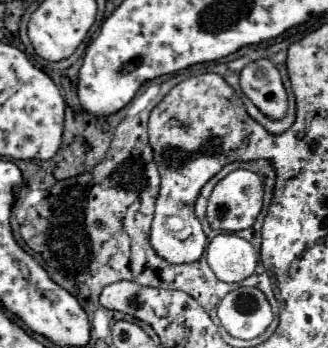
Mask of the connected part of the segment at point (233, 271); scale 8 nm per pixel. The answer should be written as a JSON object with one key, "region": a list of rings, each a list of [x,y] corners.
{"region":[[[218,234],[206,248],[206,260],[222,282],[242,282],[258,262],[258,254],[250,242],[236,234]]]}

